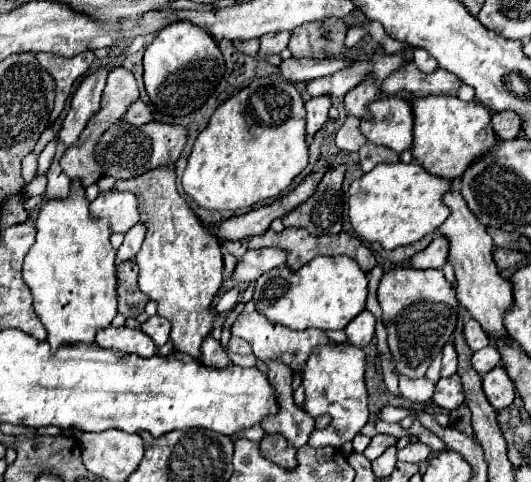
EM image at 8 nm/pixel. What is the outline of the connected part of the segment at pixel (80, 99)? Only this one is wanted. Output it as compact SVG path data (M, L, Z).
M102 66L88 74L80 86L76 88L70 104L70 112L62 124L62 130L58 134L58 140L66 146L72 146L80 132L84 130L86 122L100 110L100 98L102 90L106 86L106 76L110 72L110 66Z

